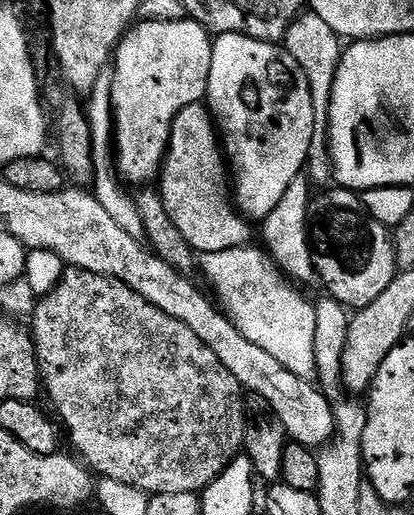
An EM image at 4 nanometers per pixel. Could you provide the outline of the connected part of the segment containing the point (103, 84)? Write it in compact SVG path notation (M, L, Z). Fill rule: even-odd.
M107 63L102 66L101 73L97 76L91 92L87 96L85 109L90 126L90 139L93 144L93 166L94 180L91 185L91 191L95 199L105 212L129 236L142 241L146 234L144 232L144 220L141 219L138 203L129 196L127 189L122 183L118 173L118 165L114 158L114 110L112 108L112 88L116 70L114 63Z

